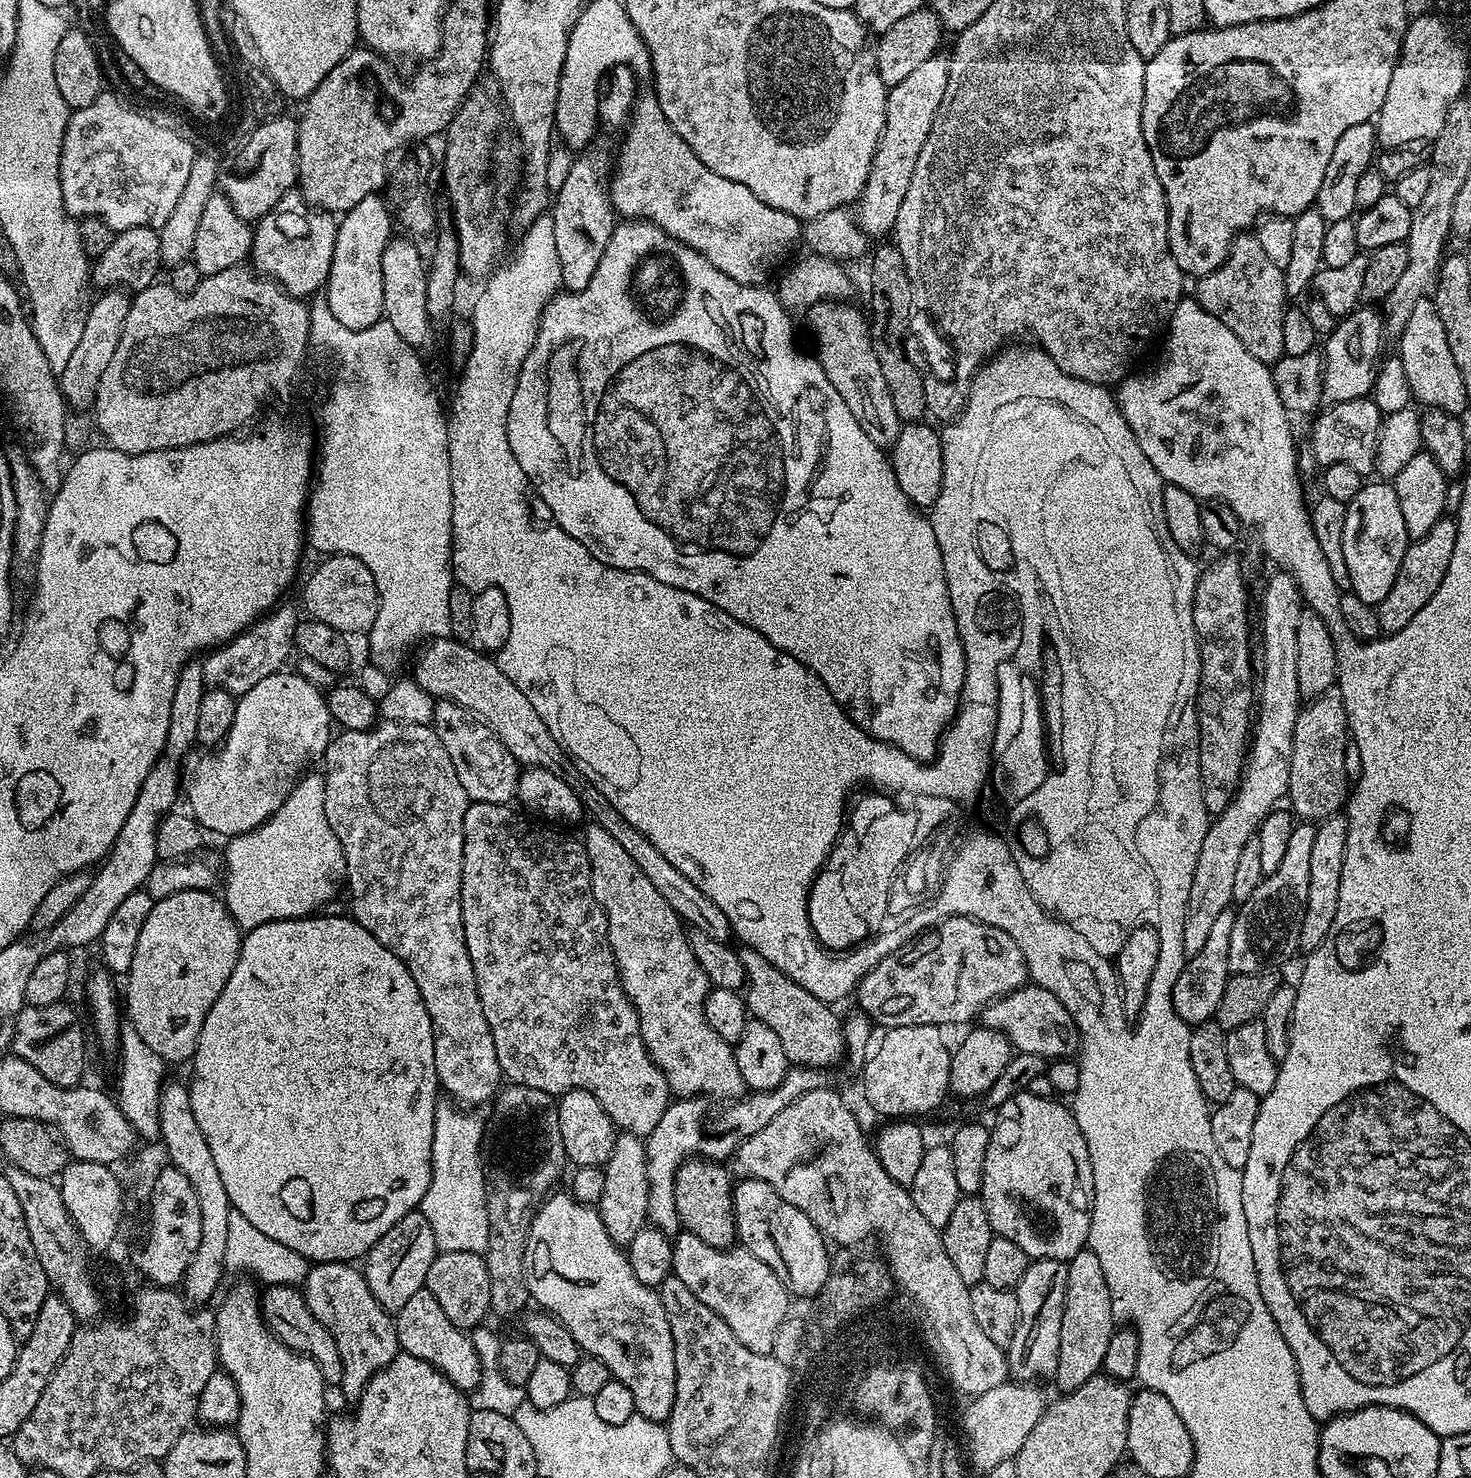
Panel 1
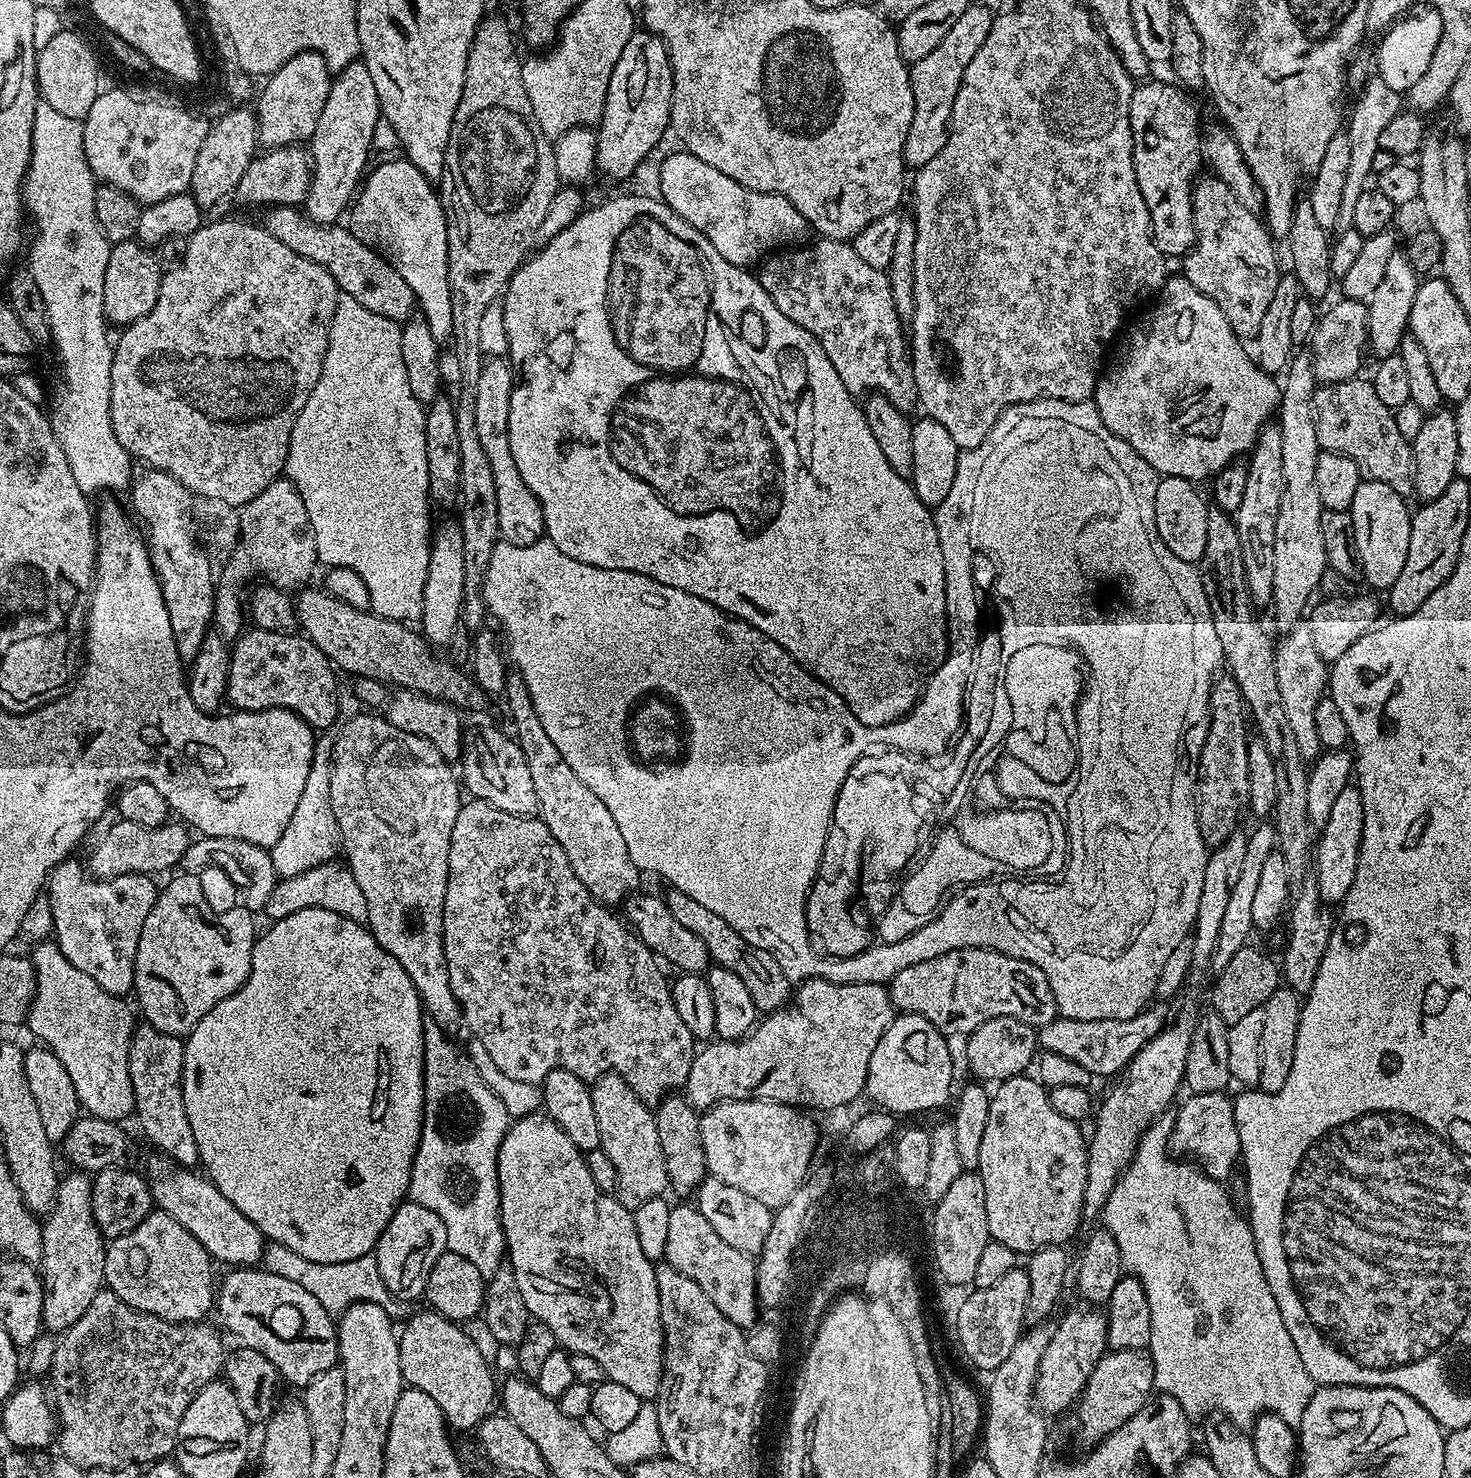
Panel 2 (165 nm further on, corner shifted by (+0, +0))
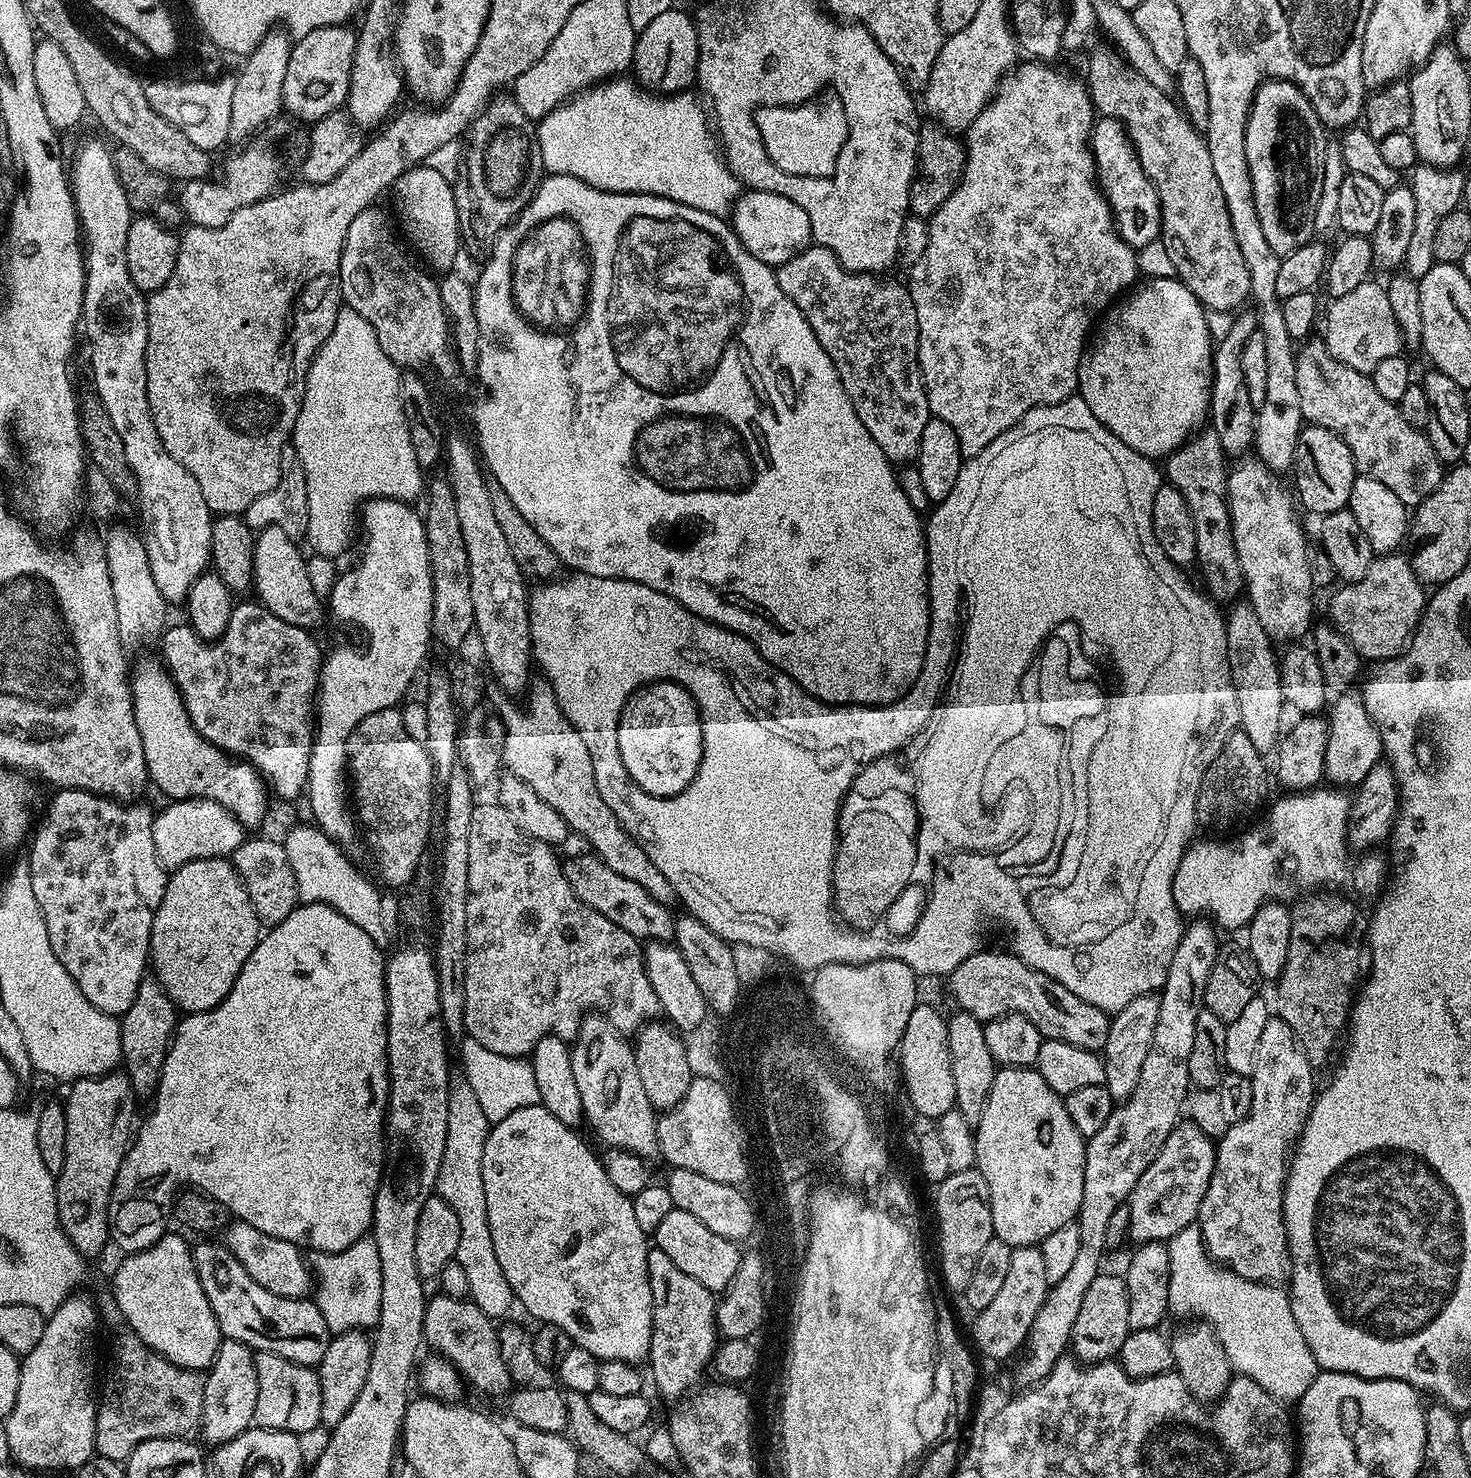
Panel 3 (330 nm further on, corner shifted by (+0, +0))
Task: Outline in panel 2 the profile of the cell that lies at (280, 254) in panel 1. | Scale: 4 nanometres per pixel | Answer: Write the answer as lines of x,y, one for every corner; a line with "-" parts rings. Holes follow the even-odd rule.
364,63
351,64
335,73
326,106
322,106
322,115
318,118
318,126
314,126
310,141
312,189
302,205
309,220
316,224
335,225
343,212
345,215
369,167
368,151
376,136
376,123
381,120
378,90
374,90
370,70
366,70

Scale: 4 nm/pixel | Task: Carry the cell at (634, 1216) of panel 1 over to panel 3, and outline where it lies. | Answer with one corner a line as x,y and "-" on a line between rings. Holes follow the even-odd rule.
599,1014
585,1016
570,1048
574,1066
574,1083
578,1086
578,1094
582,1094
582,1110
587,1127
592,1127
605,1140
603,1143
607,1147
630,1150
639,1156
652,1158
652,1155
655,1157
660,1151
656,1133
658,1112
653,1108
650,1098
646,1098
642,1077
638,1074
633,1045
629,1041
627,1044
624,1040
627,1039
617,1032
604,1016

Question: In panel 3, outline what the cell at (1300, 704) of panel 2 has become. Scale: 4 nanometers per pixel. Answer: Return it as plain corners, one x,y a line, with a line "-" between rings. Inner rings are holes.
1240,458
1228,474
1228,509
1234,534
1234,550
1238,550
1238,562
1242,562
1242,574
1246,585
1246,600
1252,605
1262,630
1273,642
1300,642
1303,636
1313,631
1312,594
1314,587
1310,580
1310,551
1304,541
1304,528
1296,521
1297,505
1291,491
1280,488
1281,477
1265,468
1258,458

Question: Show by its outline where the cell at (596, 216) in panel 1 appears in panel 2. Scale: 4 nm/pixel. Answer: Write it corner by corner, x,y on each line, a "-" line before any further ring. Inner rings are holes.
636,30
610,74
604,112
596,133
596,172
612,180
628,180
655,150
672,123
674,74
668,47
652,32

